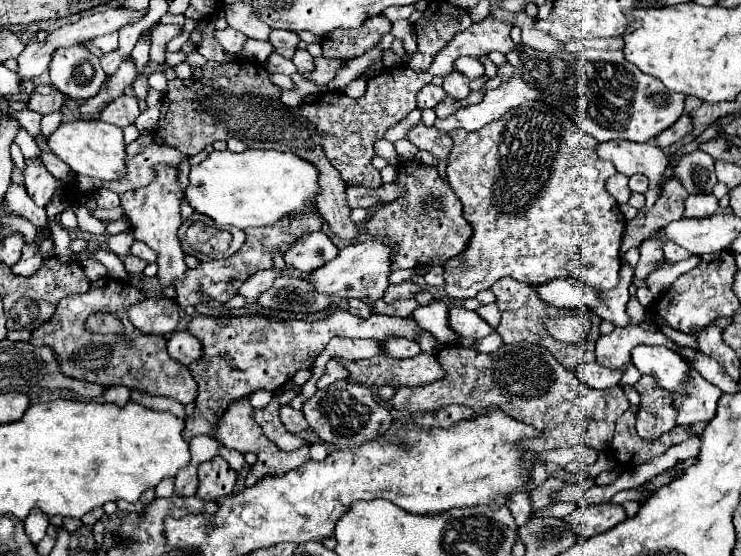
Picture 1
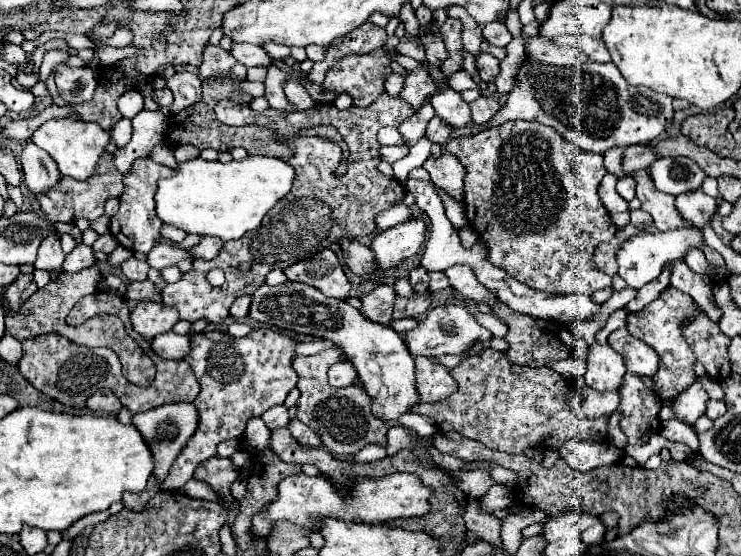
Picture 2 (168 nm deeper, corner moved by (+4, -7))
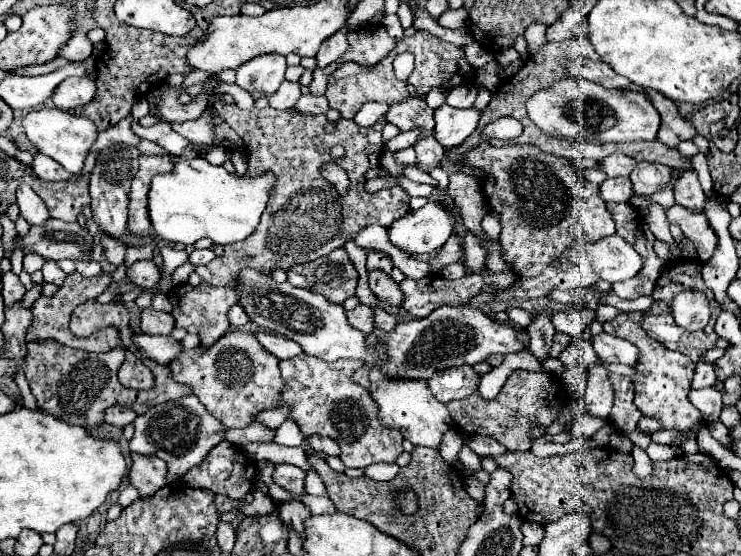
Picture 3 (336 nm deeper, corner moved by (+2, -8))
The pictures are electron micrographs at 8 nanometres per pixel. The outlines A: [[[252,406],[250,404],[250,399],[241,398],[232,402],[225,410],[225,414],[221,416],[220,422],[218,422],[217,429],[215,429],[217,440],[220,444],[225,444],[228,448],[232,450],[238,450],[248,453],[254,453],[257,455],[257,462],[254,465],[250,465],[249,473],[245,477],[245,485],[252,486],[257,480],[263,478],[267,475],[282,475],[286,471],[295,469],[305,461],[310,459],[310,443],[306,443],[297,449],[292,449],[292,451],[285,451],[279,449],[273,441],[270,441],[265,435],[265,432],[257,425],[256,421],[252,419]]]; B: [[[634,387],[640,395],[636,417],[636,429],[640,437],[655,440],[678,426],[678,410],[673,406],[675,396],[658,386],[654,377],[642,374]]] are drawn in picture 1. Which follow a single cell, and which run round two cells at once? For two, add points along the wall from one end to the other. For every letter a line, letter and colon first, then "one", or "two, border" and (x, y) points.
A: one
B: one

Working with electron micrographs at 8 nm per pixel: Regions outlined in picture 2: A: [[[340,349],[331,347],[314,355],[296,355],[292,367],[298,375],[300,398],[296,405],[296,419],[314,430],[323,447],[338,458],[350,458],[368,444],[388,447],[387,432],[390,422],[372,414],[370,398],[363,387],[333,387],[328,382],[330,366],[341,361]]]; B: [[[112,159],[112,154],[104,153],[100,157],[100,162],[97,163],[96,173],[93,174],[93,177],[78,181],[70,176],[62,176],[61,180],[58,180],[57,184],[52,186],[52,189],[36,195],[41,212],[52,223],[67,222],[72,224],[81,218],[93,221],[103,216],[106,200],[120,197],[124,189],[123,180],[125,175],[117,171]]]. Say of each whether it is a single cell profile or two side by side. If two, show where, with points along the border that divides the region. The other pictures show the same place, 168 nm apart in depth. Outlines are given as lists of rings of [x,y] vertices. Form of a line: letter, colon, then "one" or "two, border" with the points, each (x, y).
A: one
B: one

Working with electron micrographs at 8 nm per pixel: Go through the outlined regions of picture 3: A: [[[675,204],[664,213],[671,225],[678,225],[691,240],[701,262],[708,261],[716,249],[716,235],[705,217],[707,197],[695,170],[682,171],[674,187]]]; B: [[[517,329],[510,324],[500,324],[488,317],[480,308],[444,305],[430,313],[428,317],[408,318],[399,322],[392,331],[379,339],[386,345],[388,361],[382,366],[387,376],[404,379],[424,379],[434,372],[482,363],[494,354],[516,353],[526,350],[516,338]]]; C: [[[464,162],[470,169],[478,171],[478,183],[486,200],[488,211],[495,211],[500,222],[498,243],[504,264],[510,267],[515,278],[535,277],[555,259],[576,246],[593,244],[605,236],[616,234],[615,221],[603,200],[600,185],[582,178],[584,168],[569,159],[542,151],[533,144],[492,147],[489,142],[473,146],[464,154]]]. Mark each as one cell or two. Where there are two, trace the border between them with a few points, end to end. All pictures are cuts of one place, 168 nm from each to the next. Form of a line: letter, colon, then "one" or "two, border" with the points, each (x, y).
A: two, border (675, 202), (687, 209), (703, 214)
B: one
C: one

